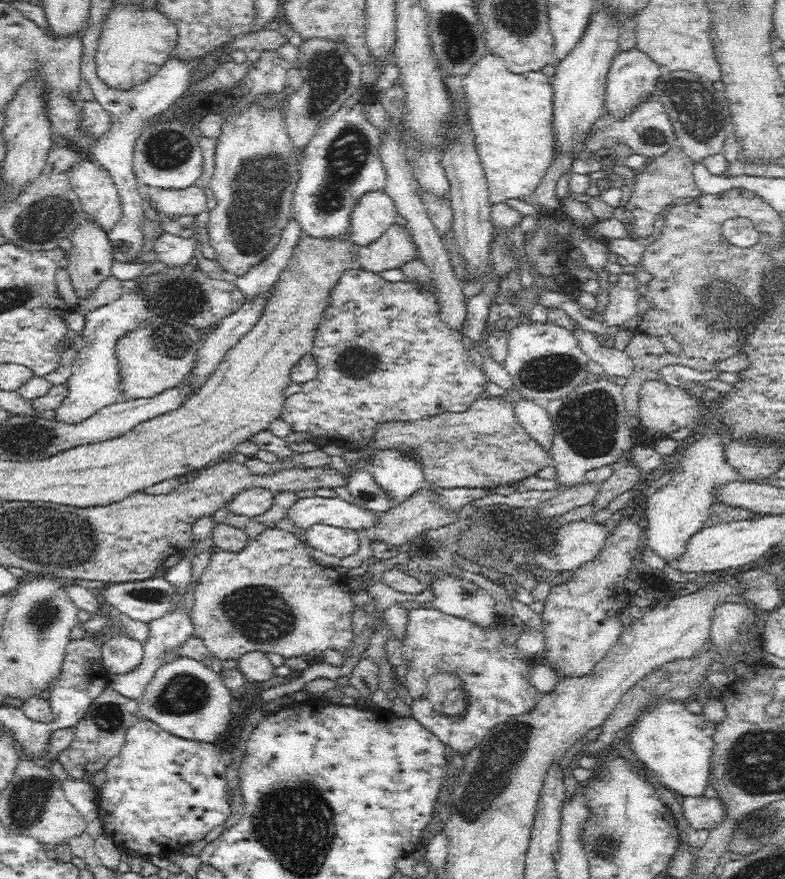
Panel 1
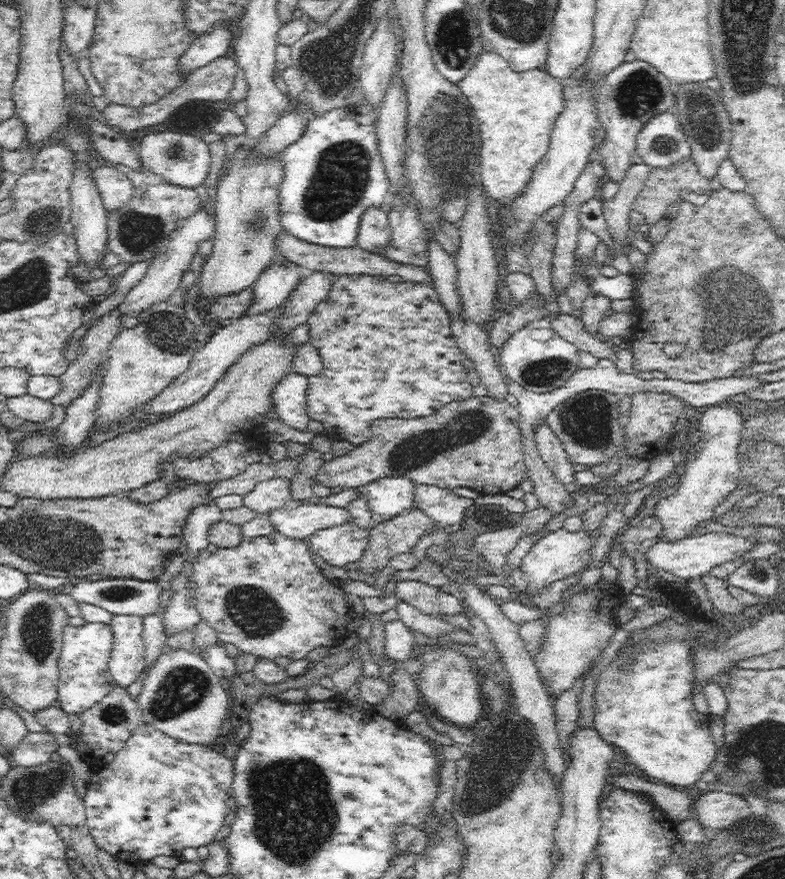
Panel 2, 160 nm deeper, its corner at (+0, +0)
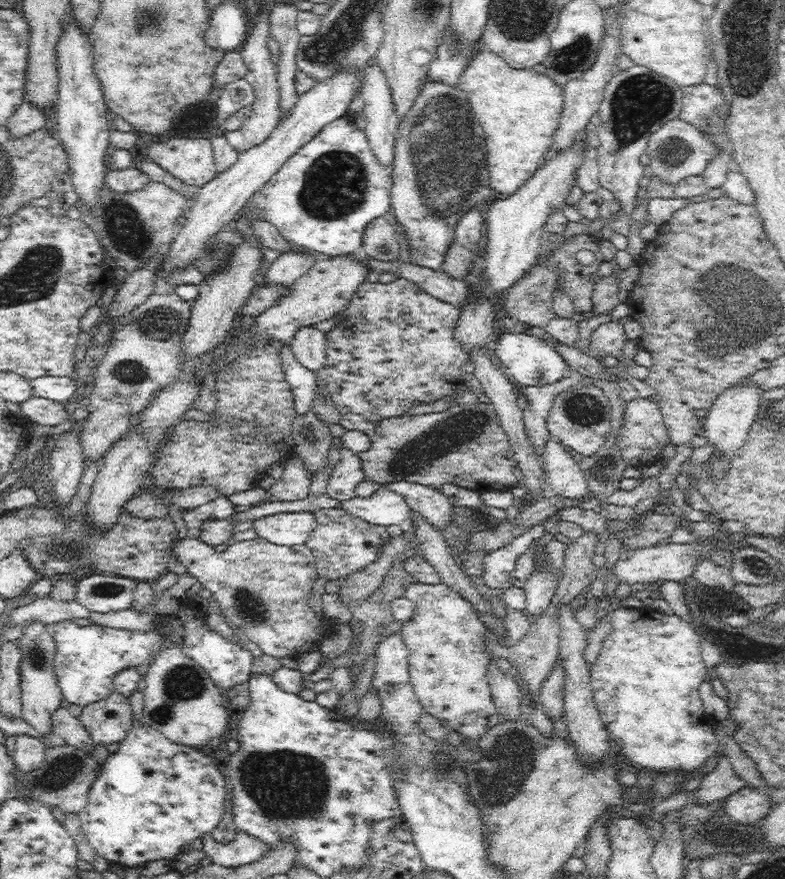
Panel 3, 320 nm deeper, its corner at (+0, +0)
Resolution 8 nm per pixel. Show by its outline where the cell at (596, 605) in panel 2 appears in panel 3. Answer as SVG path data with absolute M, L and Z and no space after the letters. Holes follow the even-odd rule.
M559 656L552 673L542 682L542 688L540 688L539 702L549 718L554 721L560 719L562 712L565 712L563 707L565 697L564 674L566 673L562 669L562 661L560 661Z

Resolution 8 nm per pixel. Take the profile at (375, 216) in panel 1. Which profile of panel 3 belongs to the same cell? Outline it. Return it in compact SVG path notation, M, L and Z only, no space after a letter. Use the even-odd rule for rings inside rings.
M390 216L378 217L364 228L361 254L378 260L398 260L402 241Z

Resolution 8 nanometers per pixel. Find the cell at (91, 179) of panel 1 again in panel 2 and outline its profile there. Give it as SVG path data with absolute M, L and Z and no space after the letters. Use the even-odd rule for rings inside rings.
M102 166L91 168L93 180L102 197L106 212L124 206L132 197L135 188L126 174L114 167Z

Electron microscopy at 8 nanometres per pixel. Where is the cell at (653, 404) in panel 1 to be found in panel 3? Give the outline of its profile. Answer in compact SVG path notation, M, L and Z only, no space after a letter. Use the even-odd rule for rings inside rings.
M638 397L626 402L622 424L615 444L620 449L620 454L628 467L640 468L658 463L665 446L671 443L661 410L659 402L652 397Z

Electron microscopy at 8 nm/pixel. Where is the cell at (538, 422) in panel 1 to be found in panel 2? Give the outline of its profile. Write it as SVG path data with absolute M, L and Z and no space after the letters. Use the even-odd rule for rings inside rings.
M546 422L538 424L535 433L534 441L536 441L538 452L546 466L558 477L558 480L562 481L563 485L573 484L577 466L568 459L568 453L564 451L562 441L552 432Z

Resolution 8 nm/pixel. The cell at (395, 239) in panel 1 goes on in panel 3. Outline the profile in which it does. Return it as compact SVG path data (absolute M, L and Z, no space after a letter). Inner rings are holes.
M424 78L420 95L414 101L412 109L400 119L394 144L390 217L401 226L402 235L407 238L406 244L409 244L407 250L411 262L426 268L441 270L448 244L455 240L454 230L458 218L462 218L468 210L482 206L490 198L492 190L488 178L488 166L486 166L486 140L480 124L472 118L468 96L456 86L452 87Z

